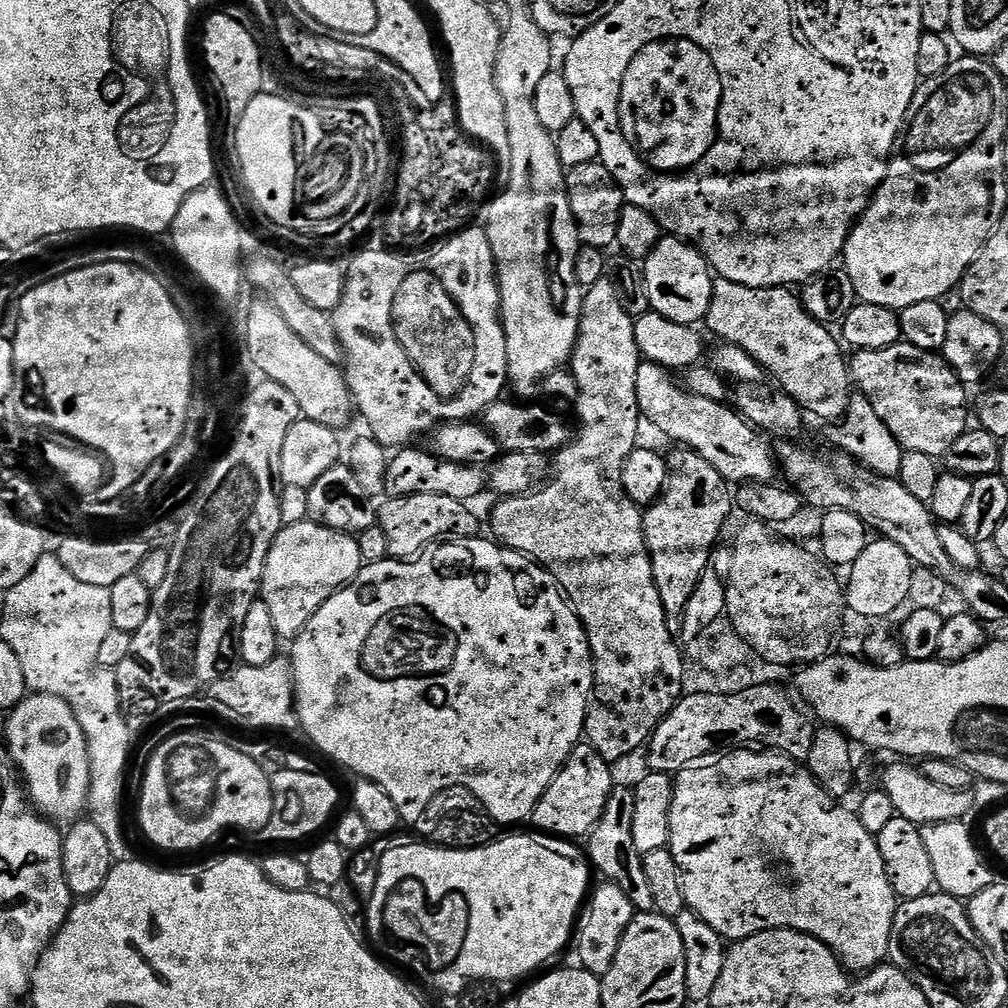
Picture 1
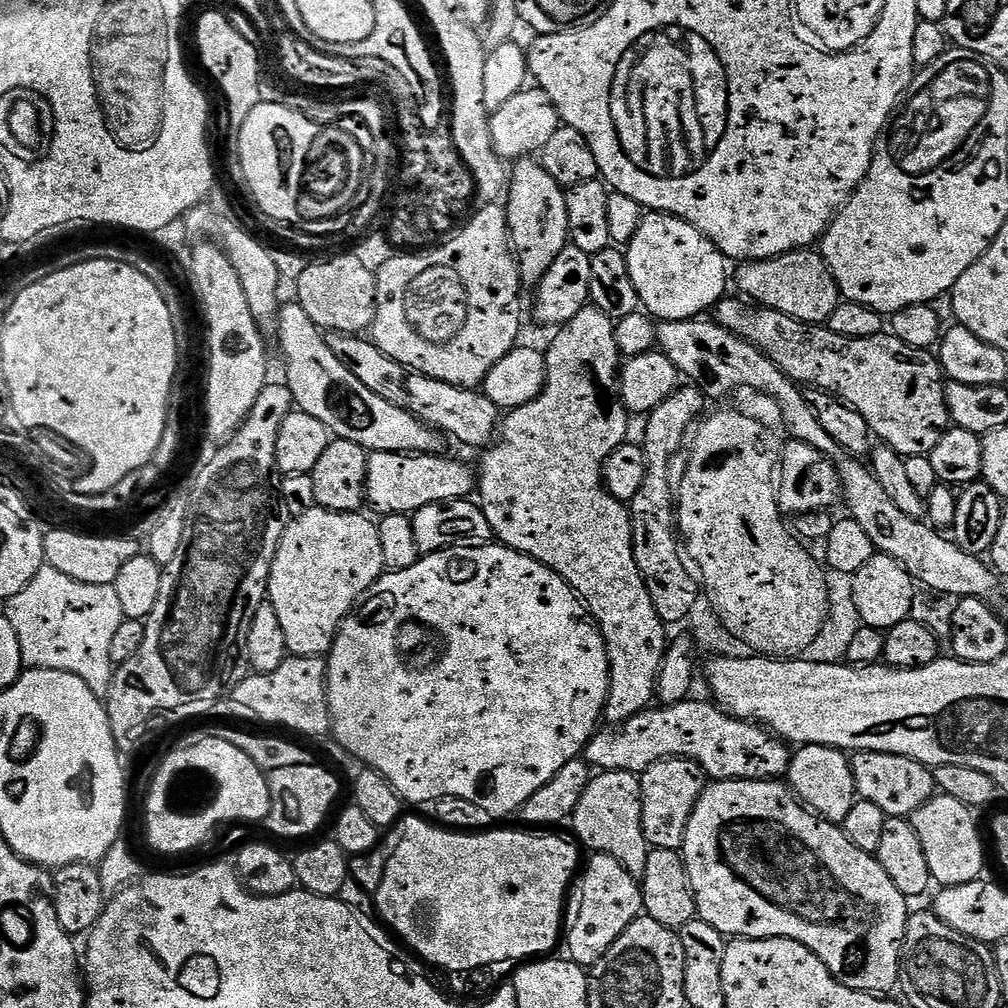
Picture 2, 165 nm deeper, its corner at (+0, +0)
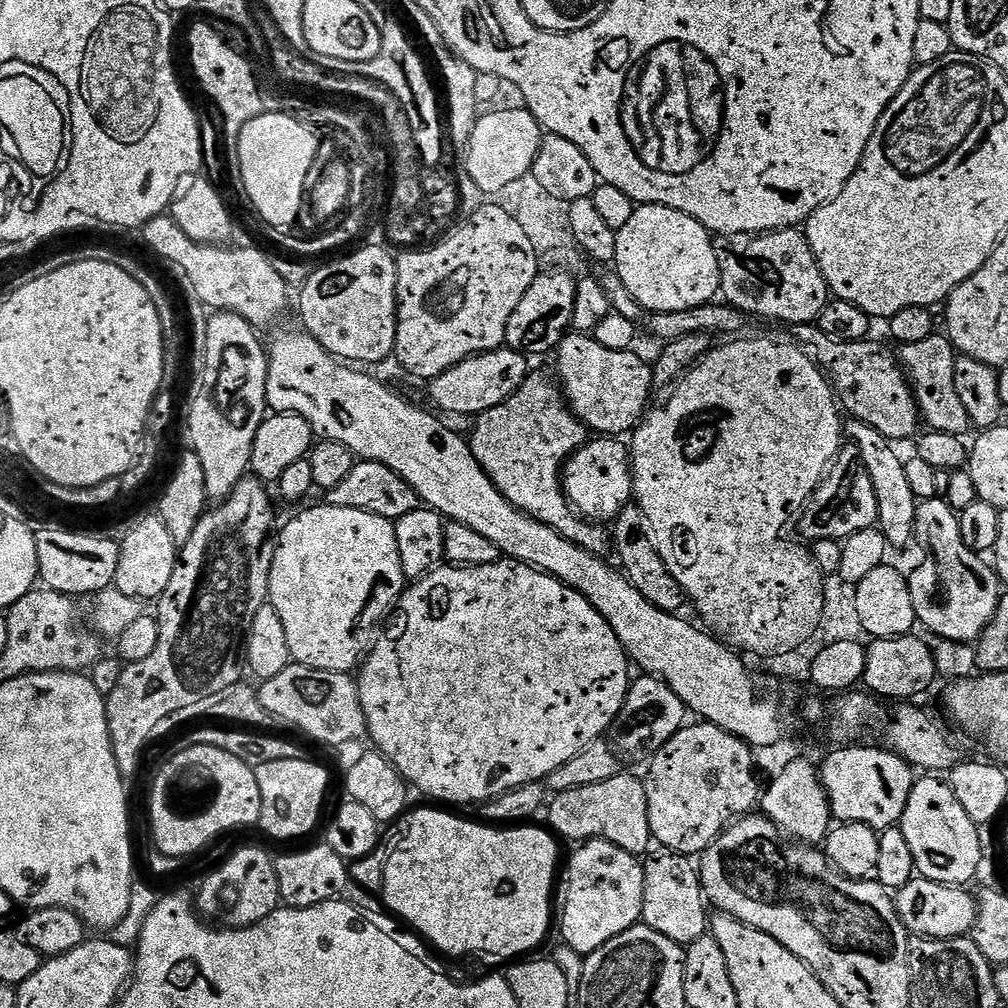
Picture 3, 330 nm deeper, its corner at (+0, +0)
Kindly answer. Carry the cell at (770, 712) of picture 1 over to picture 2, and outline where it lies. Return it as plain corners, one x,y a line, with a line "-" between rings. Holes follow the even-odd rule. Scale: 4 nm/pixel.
686,699
681,704
667,706
652,706
639,712
624,724
604,726
599,729
584,747
583,759
587,760
593,769
600,772
634,772
642,773
659,760
673,760
681,756
684,760
693,760
704,769
713,781
717,780
780,780
787,777
788,767
792,761
789,745
767,728
751,721
740,720
731,716
723,708
707,699

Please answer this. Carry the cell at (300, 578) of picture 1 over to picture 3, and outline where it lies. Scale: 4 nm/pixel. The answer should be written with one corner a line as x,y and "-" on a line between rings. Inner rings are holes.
321,502
317,508
298,513
285,528
283,525
279,529
274,562
270,566
268,600
278,610
278,618
282,618
286,646
290,646
292,660
297,664
331,672
351,673
359,669
362,657
373,643
372,631
385,623
405,587
396,525
378,514

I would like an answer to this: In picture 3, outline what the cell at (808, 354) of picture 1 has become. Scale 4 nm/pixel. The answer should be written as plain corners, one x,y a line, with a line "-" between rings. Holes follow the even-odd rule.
849,419
846,436
860,451
866,470
870,470
870,482
874,482
874,498
878,498
878,527
893,549
904,548
913,543
916,534
917,499
910,482
906,479
904,460
895,452
893,441
887,440
878,430
860,420

